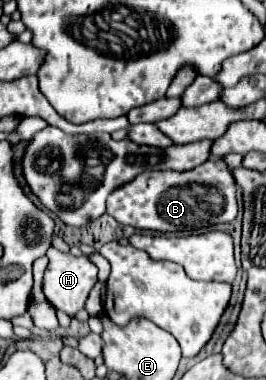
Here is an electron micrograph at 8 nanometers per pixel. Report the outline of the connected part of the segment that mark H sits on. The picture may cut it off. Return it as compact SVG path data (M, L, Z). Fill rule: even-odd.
M53 246L46 256L49 267L43 279L43 293L55 309L75 317L75 313L85 307L89 291L97 283L97 267L85 255L75 257L71 253L61 253Z

